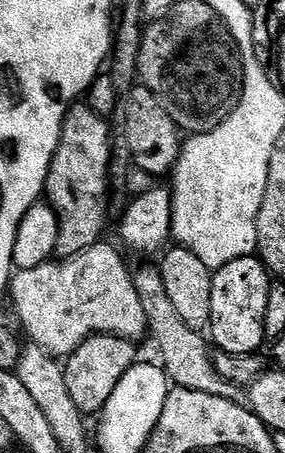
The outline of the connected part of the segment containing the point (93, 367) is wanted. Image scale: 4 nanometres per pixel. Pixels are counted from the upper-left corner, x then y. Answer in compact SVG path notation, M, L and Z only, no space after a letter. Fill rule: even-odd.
M91 335L82 345L78 345L72 354L63 360L66 393L70 393L70 401L74 401L77 412L81 416L92 415L104 410L106 401L110 401L110 393L114 393L118 381L138 362L137 344L120 335Z

